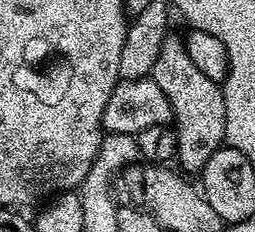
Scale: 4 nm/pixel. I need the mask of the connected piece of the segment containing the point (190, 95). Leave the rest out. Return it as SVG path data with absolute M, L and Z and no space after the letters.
M168 34L161 45L152 77L156 85L160 85L164 97L168 97L168 105L172 105L172 126L178 133L177 166L186 173L200 173L204 165L208 165L212 153L216 153L223 146L226 137L224 97L219 83L212 81L212 77L204 77L204 73L200 73L200 69L192 65L192 57L188 57L185 42L174 35Z

